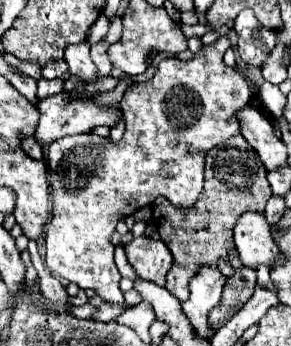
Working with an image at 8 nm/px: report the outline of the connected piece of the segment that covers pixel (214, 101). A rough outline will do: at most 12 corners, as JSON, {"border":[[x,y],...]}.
{"border":[[220,36],[128,86],[108,162],[46,154],[46,266],[126,304],[110,236],[164,196],[204,156],[250,102]]}

